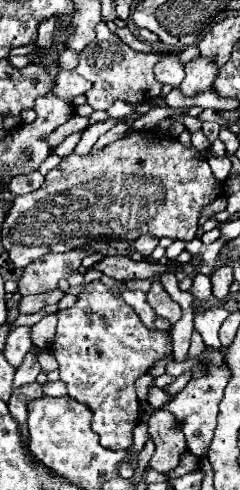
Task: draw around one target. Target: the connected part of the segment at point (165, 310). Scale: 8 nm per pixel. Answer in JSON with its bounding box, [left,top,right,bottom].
[146,276,182,326]

